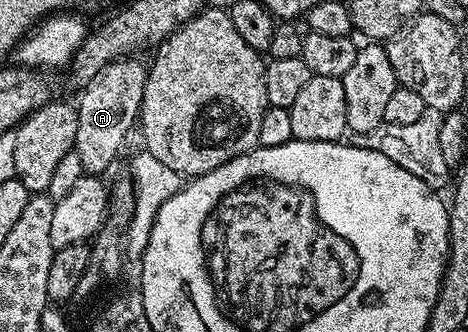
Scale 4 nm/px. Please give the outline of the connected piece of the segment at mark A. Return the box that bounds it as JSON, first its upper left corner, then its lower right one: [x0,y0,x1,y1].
[73,63,144,175]

